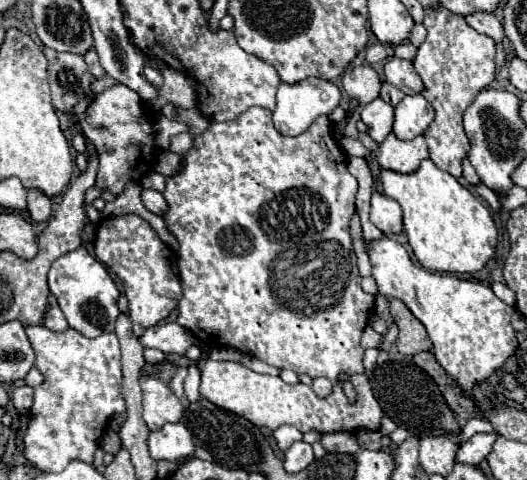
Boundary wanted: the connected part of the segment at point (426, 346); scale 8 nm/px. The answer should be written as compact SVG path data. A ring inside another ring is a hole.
M391 300L391 316L399 326L399 338L395 344L401 354L419 354L433 348L425 326L409 312L401 300Z

